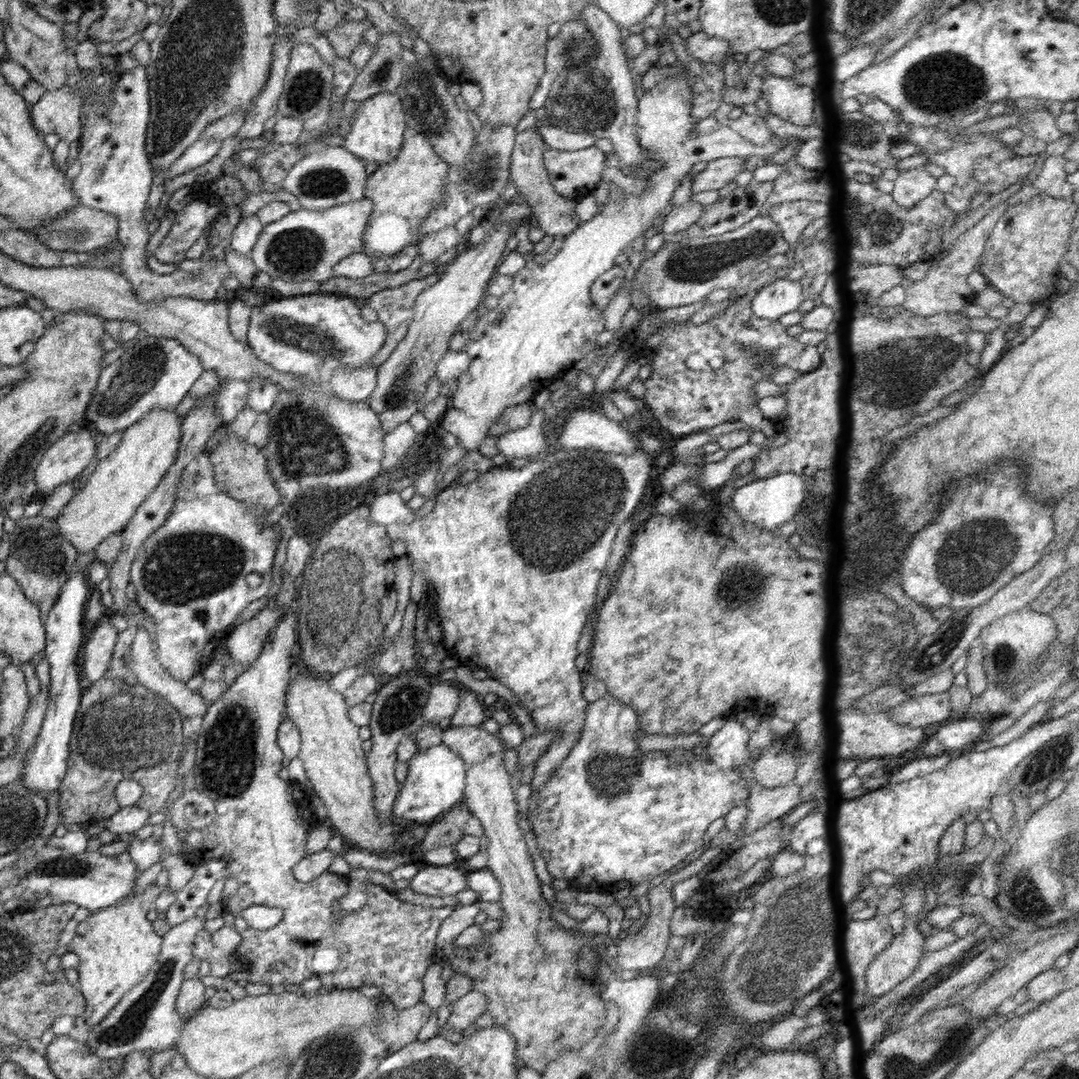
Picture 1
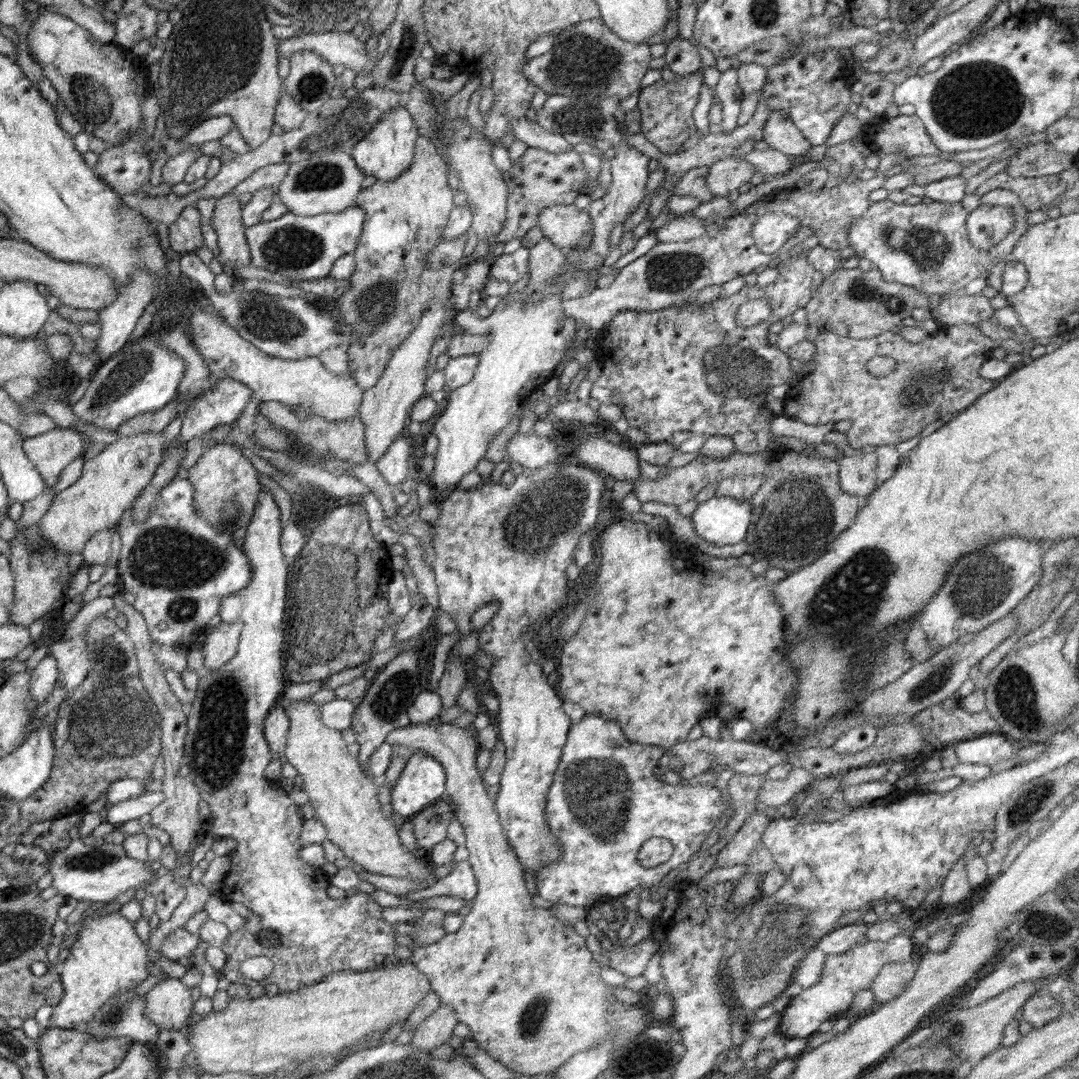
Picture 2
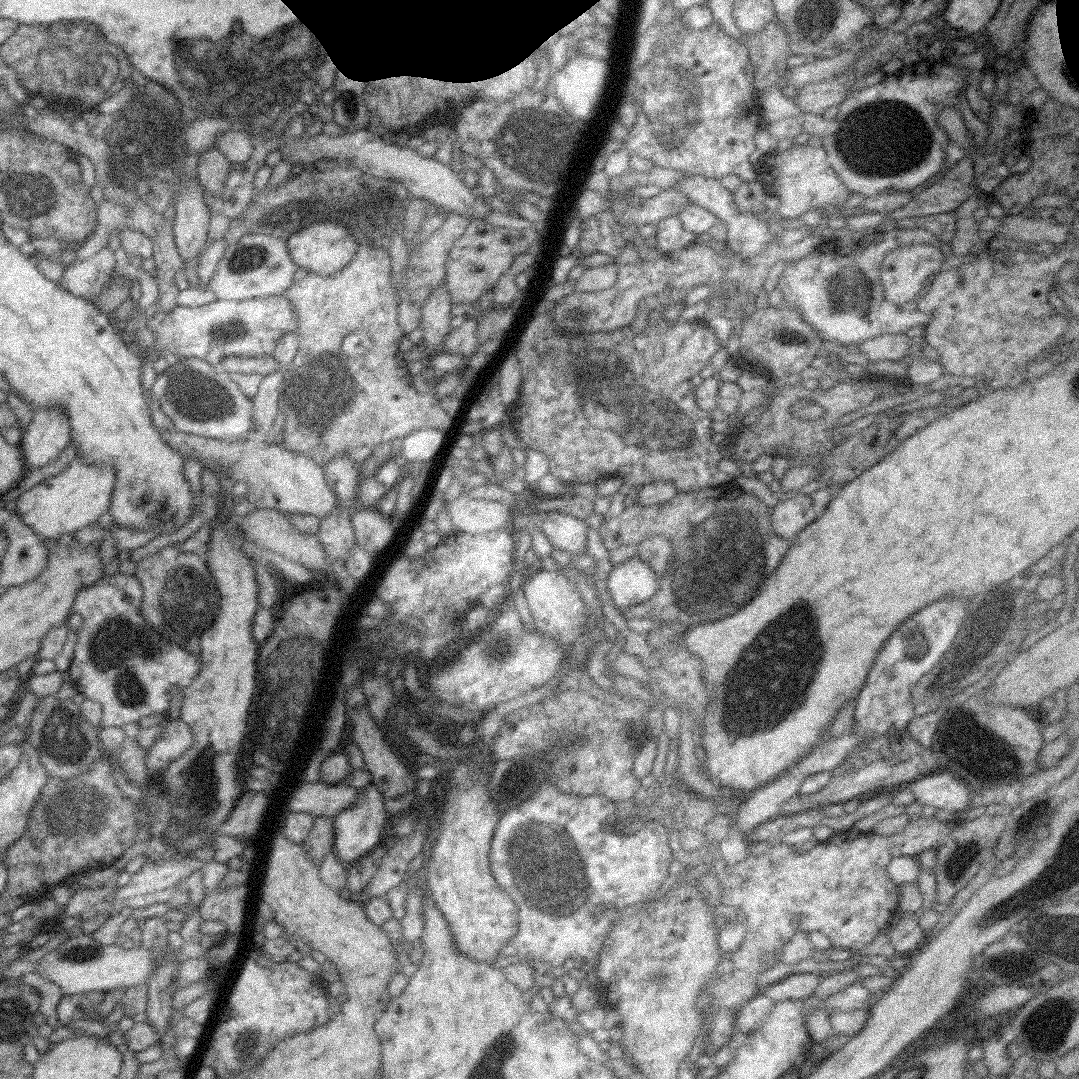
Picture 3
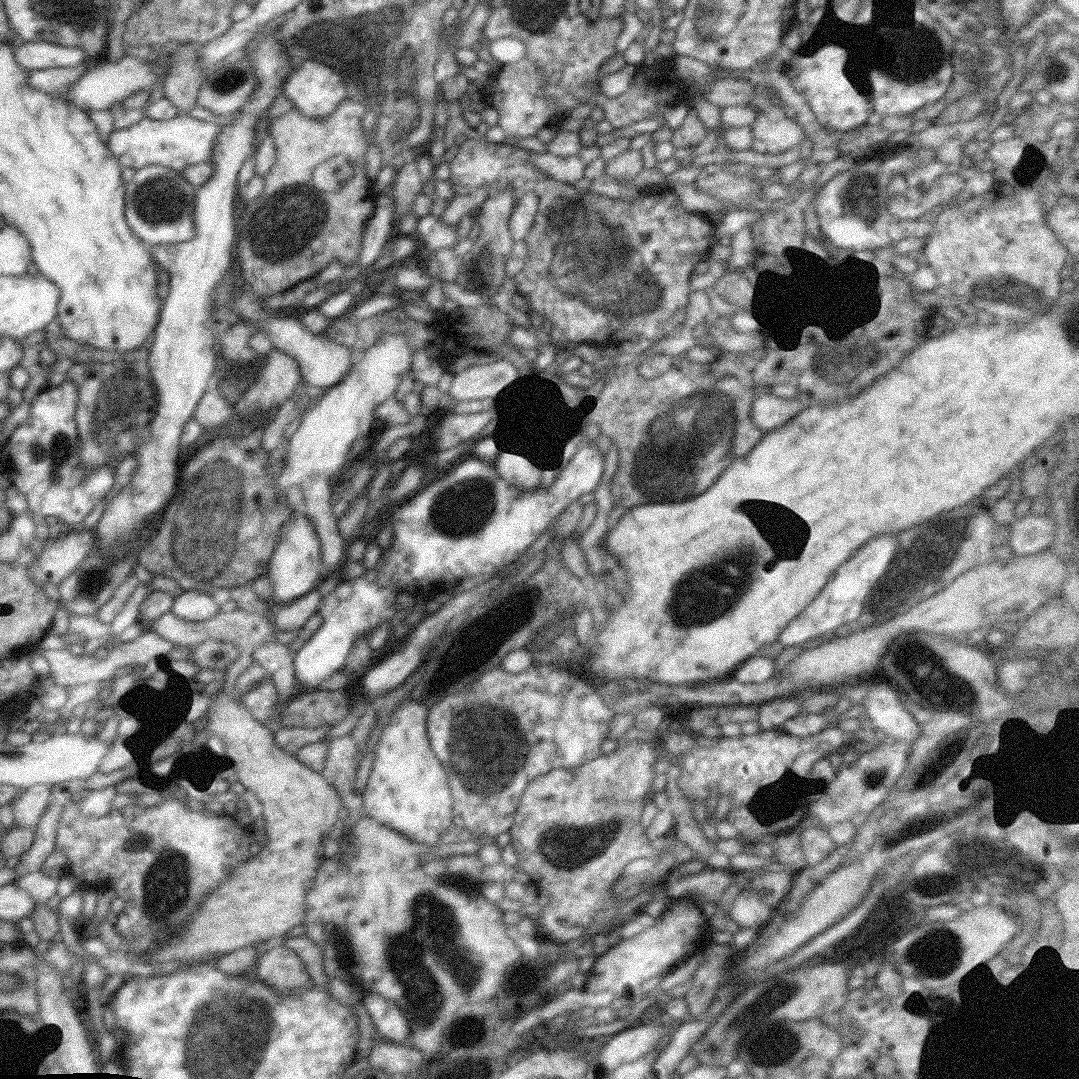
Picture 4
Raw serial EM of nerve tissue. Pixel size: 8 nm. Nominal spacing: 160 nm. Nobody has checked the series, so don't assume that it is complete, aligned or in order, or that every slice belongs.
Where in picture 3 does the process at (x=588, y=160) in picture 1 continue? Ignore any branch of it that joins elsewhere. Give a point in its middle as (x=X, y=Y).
(x=484, y=252)

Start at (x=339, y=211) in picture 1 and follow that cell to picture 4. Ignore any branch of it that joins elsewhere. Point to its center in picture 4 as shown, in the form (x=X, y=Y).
(x=183, y=143)

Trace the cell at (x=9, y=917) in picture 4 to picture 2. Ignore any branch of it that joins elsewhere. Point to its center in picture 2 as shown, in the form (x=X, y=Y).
(x=169, y=1006)

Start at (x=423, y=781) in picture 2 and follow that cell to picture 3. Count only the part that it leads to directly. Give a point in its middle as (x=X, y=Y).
(x=358, y=830)

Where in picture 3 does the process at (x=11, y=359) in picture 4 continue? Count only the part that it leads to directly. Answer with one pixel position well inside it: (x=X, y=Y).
(x=29, y=556)

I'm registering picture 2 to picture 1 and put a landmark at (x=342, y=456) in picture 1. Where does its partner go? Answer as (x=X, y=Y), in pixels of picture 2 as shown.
(x=338, y=454)

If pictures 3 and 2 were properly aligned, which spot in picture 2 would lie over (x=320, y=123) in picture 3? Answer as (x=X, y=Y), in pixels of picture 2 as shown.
(x=386, y=45)

